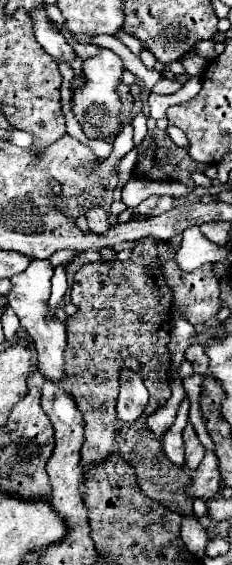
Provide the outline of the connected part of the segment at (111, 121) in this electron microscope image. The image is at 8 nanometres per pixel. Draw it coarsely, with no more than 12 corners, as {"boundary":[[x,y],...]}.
{"boundary":[[101,50],[83,62],[71,110],[91,140],[121,132],[123,60]]}

